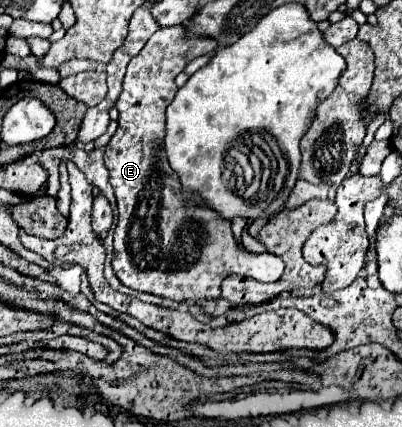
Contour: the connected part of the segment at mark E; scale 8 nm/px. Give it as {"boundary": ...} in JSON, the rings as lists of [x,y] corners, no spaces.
{"boundary":[[[184,25],[162,27],[148,39],[144,51],[132,57],[124,77],[124,89],[116,101],[120,111],[118,129],[104,151],[104,161],[110,171],[110,183],[116,191],[118,201],[118,223],[114,227],[114,259],[112,267],[116,277],[138,291],[148,291],[154,295],[170,297],[174,301],[220,297],[220,283],[230,273],[244,277],[254,277],[258,281],[276,281],[284,271],[284,262],[270,253],[250,253],[242,243],[236,243],[232,227],[214,209],[200,201],[194,193],[188,193],[180,185],[180,177],[170,167],[164,151],[164,129],[166,129],[166,107],[172,103],[178,87],[174,77],[196,57],[210,55],[216,49],[216,39],[212,37],[188,37]]]}

